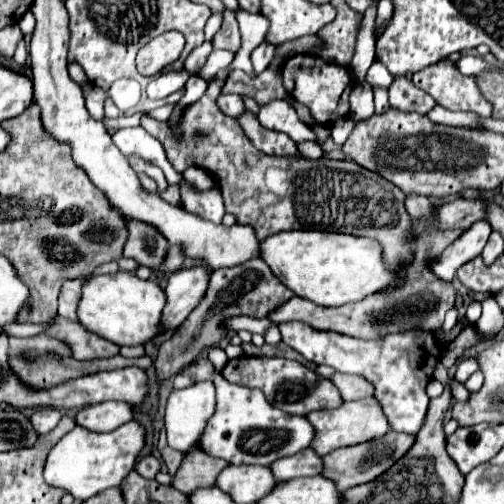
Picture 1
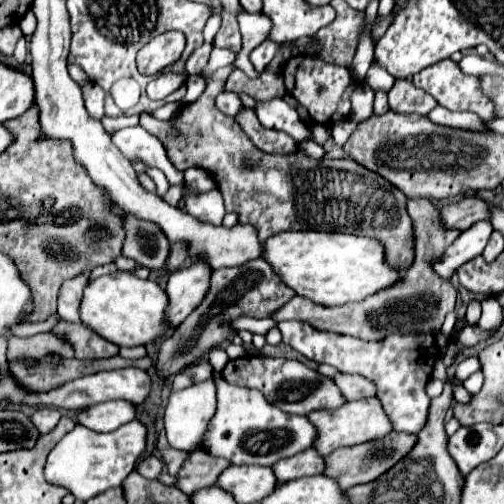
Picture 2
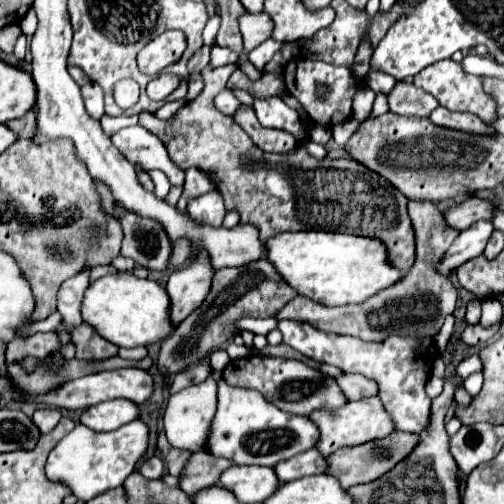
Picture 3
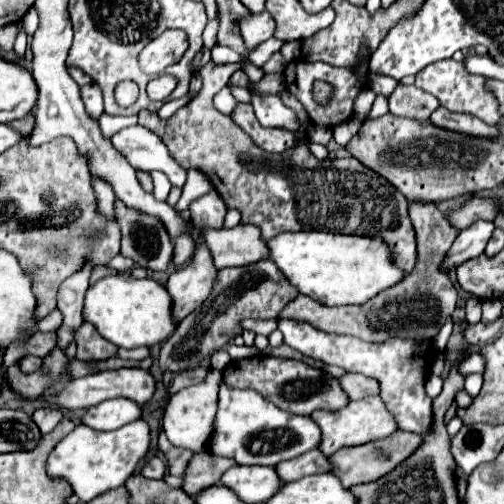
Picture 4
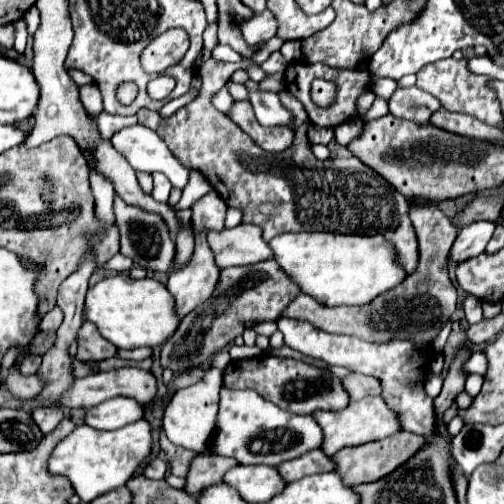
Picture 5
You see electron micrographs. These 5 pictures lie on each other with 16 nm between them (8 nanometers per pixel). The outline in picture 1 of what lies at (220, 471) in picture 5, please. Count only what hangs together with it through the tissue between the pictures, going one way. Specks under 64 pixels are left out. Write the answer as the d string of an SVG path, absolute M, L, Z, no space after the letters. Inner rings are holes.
M190 450L184 458L180 470L174 476L174 488L178 488L184 494L192 494L196 488L214 486L216 476L228 466L226 460L212 458L202 450Z

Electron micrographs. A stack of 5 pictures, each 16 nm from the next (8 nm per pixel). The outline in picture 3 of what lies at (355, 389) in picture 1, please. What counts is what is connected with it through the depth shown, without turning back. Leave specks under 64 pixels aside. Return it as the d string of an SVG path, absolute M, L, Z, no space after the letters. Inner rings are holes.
M344 374L344 376L336 376L336 380L338 380L338 384L348 400L362 400L364 396L376 396L378 394L376 382L368 380L366 376Z

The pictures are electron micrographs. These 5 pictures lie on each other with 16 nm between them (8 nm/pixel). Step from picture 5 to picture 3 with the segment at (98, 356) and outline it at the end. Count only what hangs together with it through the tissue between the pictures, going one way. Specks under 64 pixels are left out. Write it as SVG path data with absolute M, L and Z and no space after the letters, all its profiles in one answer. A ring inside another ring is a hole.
M80 324L72 328L72 342L76 346L78 360L104 360L118 354L118 348L104 340L90 324Z

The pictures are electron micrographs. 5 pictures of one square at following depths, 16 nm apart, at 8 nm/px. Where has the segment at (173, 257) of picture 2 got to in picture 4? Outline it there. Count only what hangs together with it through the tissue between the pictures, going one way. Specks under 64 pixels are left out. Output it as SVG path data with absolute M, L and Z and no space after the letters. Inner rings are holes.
M182 234L178 240L174 240L174 258L172 258L172 266L182 266L192 258L194 252L194 242L188 234Z

